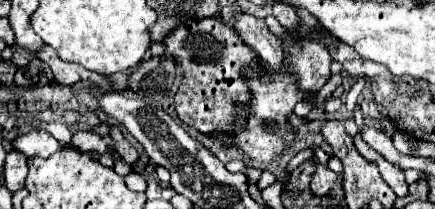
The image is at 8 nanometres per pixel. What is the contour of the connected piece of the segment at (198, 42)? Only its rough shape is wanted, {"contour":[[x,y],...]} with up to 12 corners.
{"contour":[[215,18],[165,40],[183,64],[181,122],[209,134],[247,100],[261,60]]}

